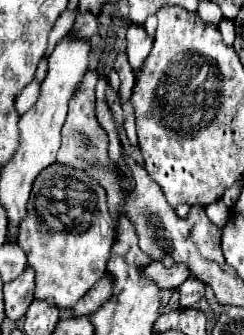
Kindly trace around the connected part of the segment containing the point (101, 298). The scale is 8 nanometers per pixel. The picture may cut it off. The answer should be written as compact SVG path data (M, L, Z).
M104 276L74 308L72 308L72 314L74 316L84 316L84 314L94 314L102 304L106 304L114 294L114 284L112 284L112 278Z

